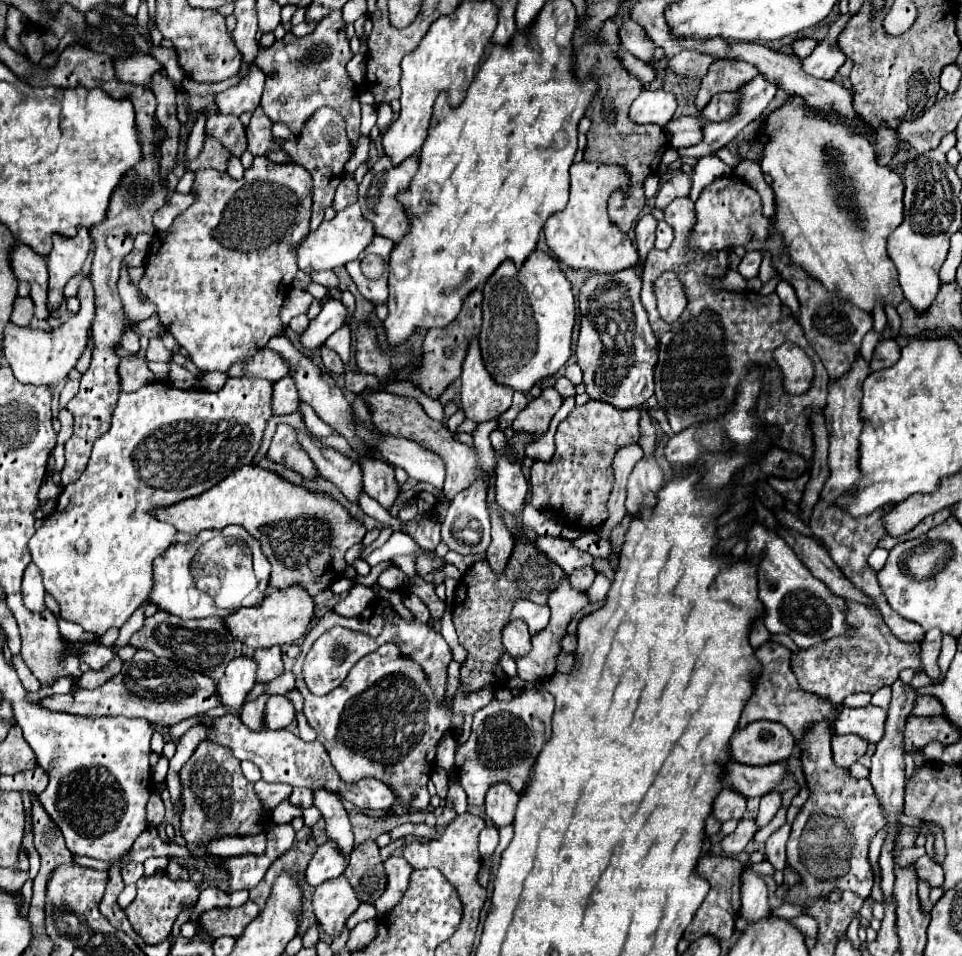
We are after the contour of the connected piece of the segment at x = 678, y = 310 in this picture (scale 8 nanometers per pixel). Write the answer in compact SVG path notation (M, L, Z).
M665 271L665 275L661 275L653 283L653 293L657 297L659 317L667 323L677 321L677 317L681 317L681 313L685 311L685 305L687 305L685 287L679 281L679 277L675 273Z

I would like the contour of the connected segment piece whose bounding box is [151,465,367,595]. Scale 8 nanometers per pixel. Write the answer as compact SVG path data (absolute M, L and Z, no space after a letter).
M245 465L213 489L179 501L177 505L151 509L151 515L159 521L171 523L177 529L175 541L187 543L203 529L223 529L227 525L241 525L259 543L267 559L271 561L271 581L275 589L287 589L289 585L303 585L311 595L327 589L335 579L343 577L345 551L361 543L365 527L349 517L349 511L335 499L313 495L303 487L295 487L281 479L277 473Z

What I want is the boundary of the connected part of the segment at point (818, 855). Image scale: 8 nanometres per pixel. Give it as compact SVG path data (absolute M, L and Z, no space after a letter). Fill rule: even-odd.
M821 721L821 725L813 725L813 733L805 737L805 745L797 747L801 751L809 799L791 825L787 863L803 877L803 883L789 891L779 887L777 895L781 899L791 897L797 905L833 891L855 891L867 899L873 887L869 843L885 825L871 781L853 779L847 769L835 765L829 747L829 725L825 725L825 721Z

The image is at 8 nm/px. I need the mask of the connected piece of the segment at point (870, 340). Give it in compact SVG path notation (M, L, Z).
M871 329L862 340L860 352L861 355L863 355L864 359L867 361L867 363L869 363L869 365L871 363L875 345L877 345L880 336L881 336L880 334L875 333Z

